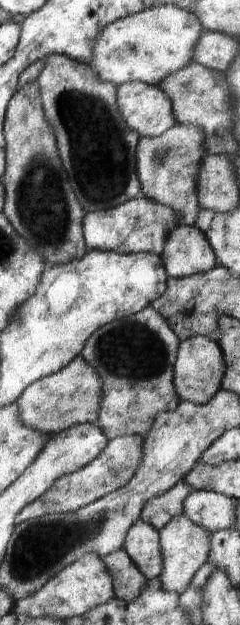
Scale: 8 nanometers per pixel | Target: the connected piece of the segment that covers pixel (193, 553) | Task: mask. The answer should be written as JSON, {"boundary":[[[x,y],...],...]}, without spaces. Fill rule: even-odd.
{"boundary":[[[184,513],[174,519],[160,530],[161,559],[164,561],[164,570],[158,577],[159,585],[166,592],[176,594],[189,589],[189,583],[194,574],[208,562],[210,539],[206,529],[194,524],[185,517]]]}

